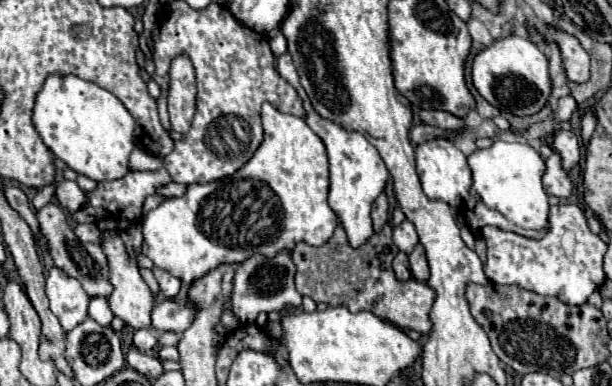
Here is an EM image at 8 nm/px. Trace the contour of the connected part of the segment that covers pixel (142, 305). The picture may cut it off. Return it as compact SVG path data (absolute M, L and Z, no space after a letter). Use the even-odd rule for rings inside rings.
M105 231L103 233L103 251L109 259L109 271L111 271L111 283L113 283L113 293L109 295L109 307L113 311L115 317L123 319L123 323L127 327L133 329L153 329L151 325L151 311L155 307L155 295L151 293L149 285L143 281L143 277L139 275L137 265L129 259L125 245L121 241L121 237L115 231Z

